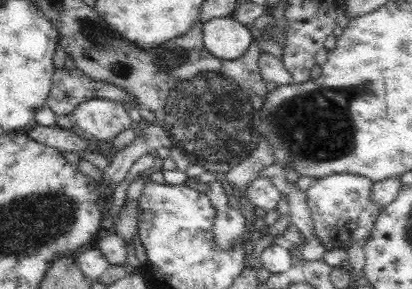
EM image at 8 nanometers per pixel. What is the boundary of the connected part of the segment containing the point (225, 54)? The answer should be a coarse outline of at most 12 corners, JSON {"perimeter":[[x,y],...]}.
{"perimeter":[[232,16],[208,20],[204,45],[221,60],[242,57],[254,41]]}

